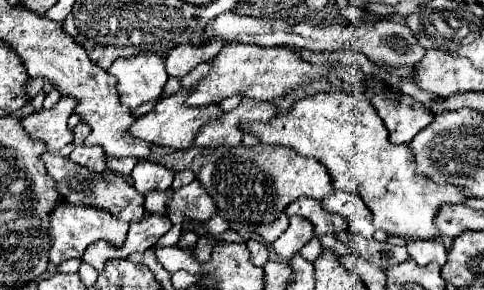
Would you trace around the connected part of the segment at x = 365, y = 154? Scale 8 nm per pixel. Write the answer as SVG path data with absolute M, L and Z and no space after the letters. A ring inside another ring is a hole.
M335 53L329 54L330 71L320 79L312 79L298 86L308 89L308 97L296 101L288 113L278 113L266 123L244 123L244 131L252 133L266 145L282 145L296 149L296 153L314 157L320 161L334 183L334 189L350 191L366 203L372 211L376 229L382 229L390 235L400 235L406 239L434 239L440 231L434 225L436 213L440 205L446 203L464 203L462 189L454 185L436 185L434 181L416 173L414 157L408 145L392 145L388 141L386 127L372 103L366 97L354 97L350 91L316 91L312 93L312 83L330 77L332 81L346 79L352 71L362 71L362 81L366 83L362 94L368 88L367 79L372 75L383 79L386 85L399 87L406 94L406 78L399 77L395 72L388 72L371 62L363 53L336 53L338 61L334 61Z

